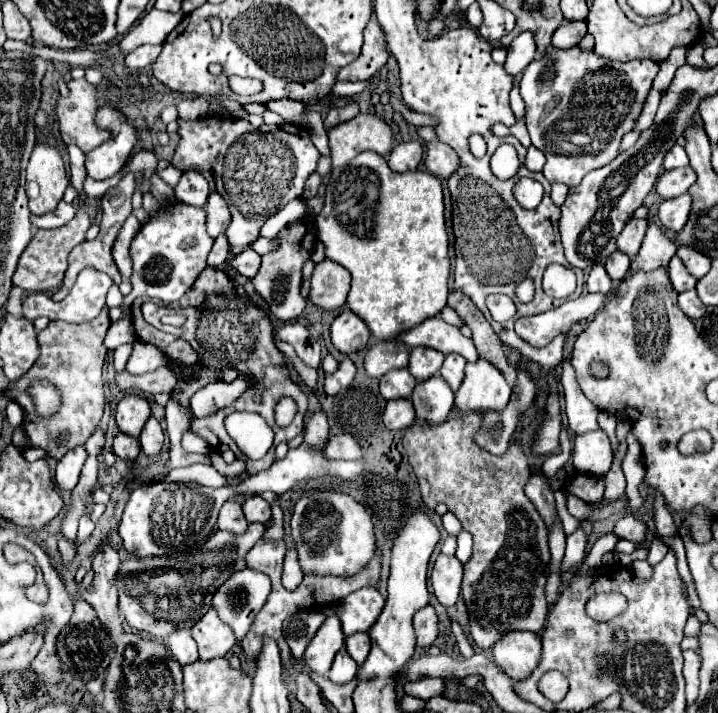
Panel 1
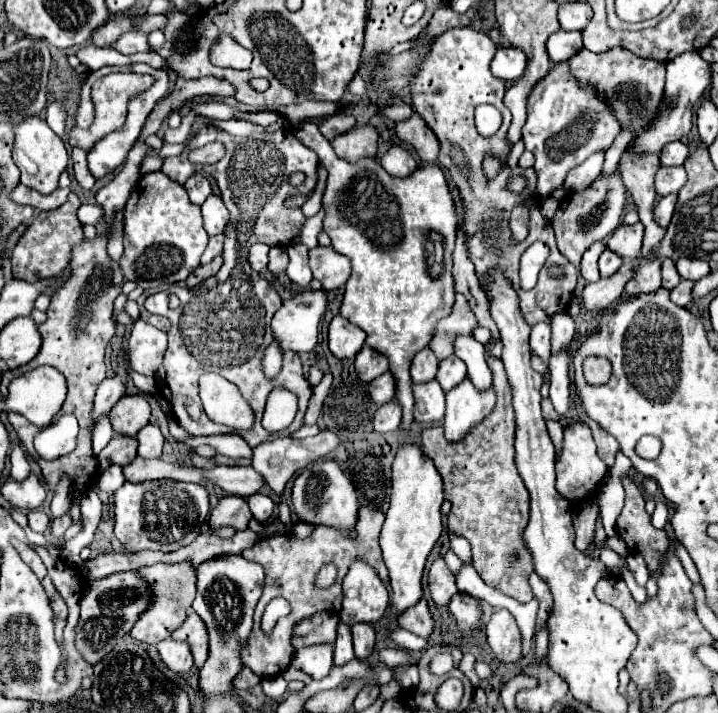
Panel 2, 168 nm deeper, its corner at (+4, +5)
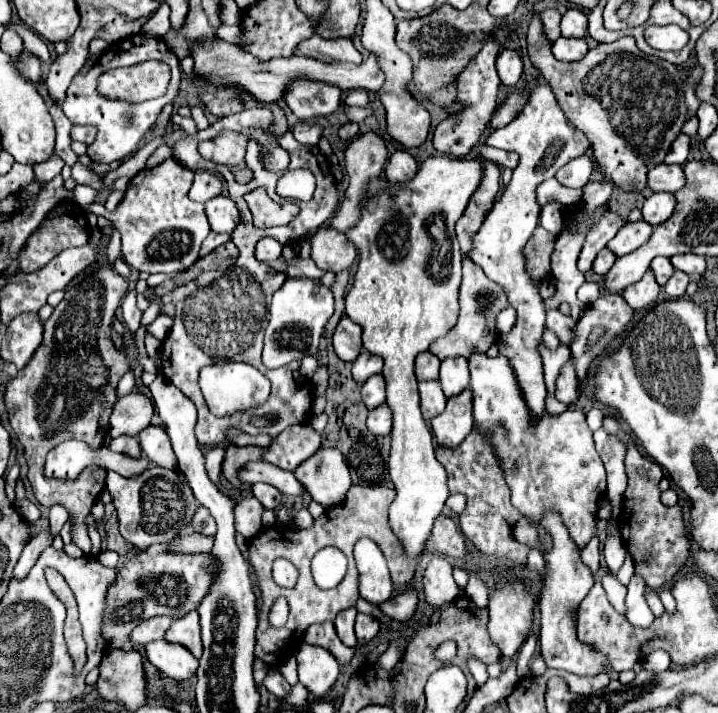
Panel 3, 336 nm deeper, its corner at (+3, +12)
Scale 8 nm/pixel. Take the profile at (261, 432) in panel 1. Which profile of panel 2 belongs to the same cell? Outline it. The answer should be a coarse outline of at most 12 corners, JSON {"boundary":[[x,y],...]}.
{"boundary":[[203,373],[199,389],[209,419],[251,429],[253,411],[233,383]]}

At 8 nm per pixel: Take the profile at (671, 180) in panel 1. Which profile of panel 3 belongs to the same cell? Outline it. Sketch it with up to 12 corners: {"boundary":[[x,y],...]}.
{"boundary":[[658,164],[648,172],[652,192],[678,192],[682,166]]}

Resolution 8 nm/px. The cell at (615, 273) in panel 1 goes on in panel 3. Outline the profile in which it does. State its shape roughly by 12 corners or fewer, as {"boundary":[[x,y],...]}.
{"boundary":[[608,248],[600,250],[594,260],[592,270],[604,276],[614,260],[612,254]]}

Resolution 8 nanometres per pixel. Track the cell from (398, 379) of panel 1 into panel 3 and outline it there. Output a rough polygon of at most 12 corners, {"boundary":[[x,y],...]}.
{"boundary":[[382,374],[362,384],[362,400],[370,410],[386,402]]}

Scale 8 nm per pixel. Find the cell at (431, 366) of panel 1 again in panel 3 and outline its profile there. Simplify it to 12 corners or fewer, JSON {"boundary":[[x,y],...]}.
{"boundary":[[428,350],[416,356],[420,382],[438,378],[440,360]]}

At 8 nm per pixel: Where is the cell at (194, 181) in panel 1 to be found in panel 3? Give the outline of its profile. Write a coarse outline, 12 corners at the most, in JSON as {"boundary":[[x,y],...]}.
{"boundary":[[196,172],[190,200],[206,202],[222,192],[216,174]]}

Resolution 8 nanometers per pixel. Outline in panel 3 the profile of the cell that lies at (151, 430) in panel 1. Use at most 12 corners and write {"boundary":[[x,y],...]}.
{"boundary":[[152,426],[138,434],[142,452],[162,468],[174,468],[168,434]]}

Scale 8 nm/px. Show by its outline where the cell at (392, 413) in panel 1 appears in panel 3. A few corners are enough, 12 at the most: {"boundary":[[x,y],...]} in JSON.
{"boundary":[[382,404],[368,414],[368,430],[378,436],[392,432],[392,410]]}

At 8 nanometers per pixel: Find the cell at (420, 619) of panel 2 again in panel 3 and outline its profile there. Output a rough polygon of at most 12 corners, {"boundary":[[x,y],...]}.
{"boundary":[[406,590],[380,604],[398,622],[408,622],[418,606],[416,590]]}

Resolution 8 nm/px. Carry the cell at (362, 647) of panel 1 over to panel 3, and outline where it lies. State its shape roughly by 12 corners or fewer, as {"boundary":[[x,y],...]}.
{"boundary":[[368,614],[356,616],[358,646],[376,638],[380,624]]}

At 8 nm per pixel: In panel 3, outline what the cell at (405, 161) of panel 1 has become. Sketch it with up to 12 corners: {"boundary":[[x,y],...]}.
{"boundary":[[396,150],[384,168],[390,182],[408,182],[418,164]]}

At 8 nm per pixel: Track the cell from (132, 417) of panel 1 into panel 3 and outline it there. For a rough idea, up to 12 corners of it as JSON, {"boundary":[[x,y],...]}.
{"boundary":[[132,392],[114,404],[108,434],[150,426],[152,400]]}

